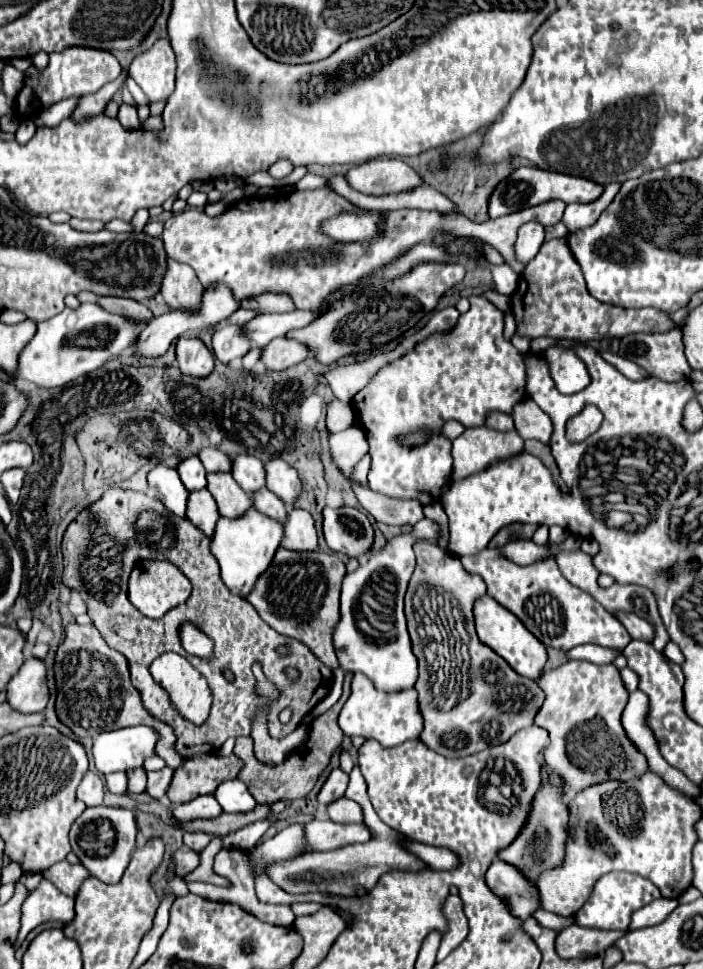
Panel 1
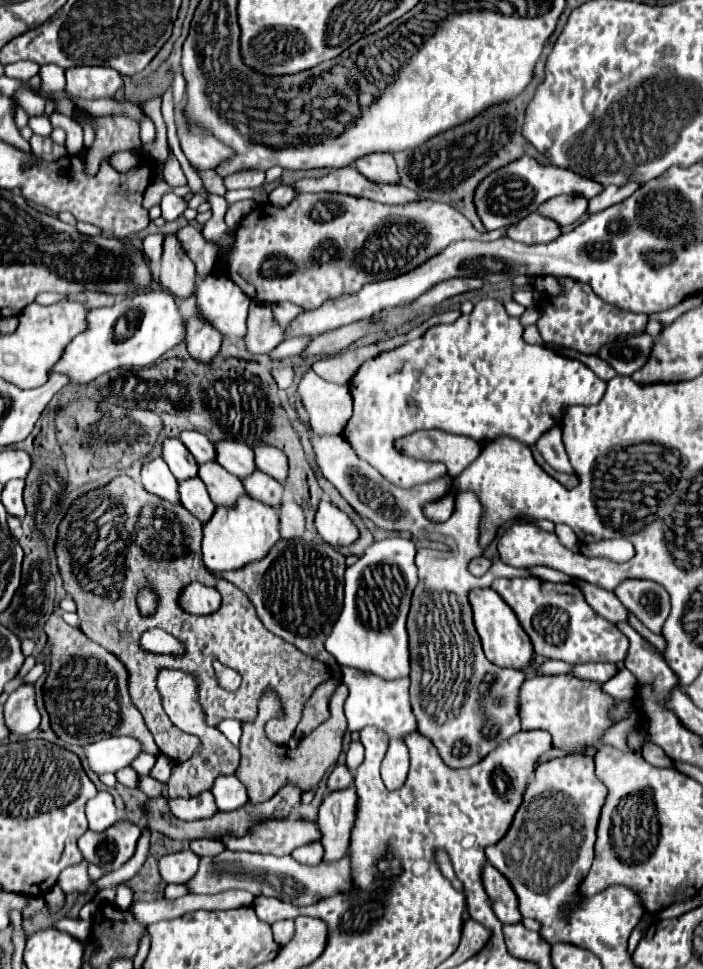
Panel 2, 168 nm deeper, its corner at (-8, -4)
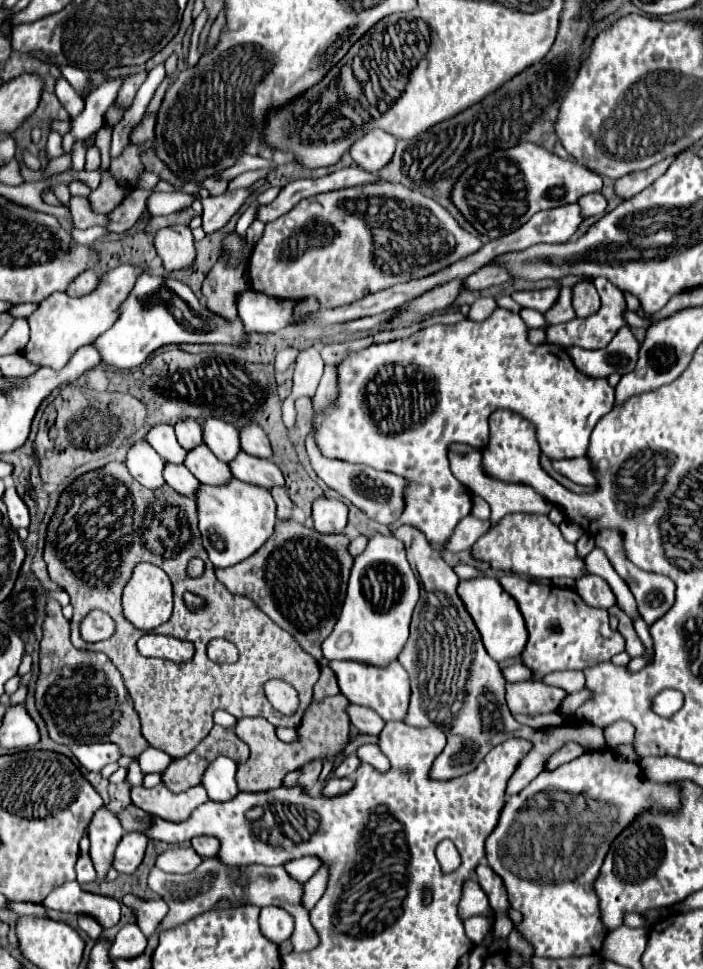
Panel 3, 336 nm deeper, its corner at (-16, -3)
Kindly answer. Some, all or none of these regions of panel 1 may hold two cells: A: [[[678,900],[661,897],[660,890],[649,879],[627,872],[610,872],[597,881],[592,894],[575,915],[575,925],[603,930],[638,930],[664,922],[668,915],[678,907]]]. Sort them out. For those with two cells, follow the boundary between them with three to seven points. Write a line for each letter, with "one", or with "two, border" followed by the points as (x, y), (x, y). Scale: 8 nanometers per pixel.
A: two, border (660, 895), (658, 898), (640, 907), (630, 917), (629, 929)

